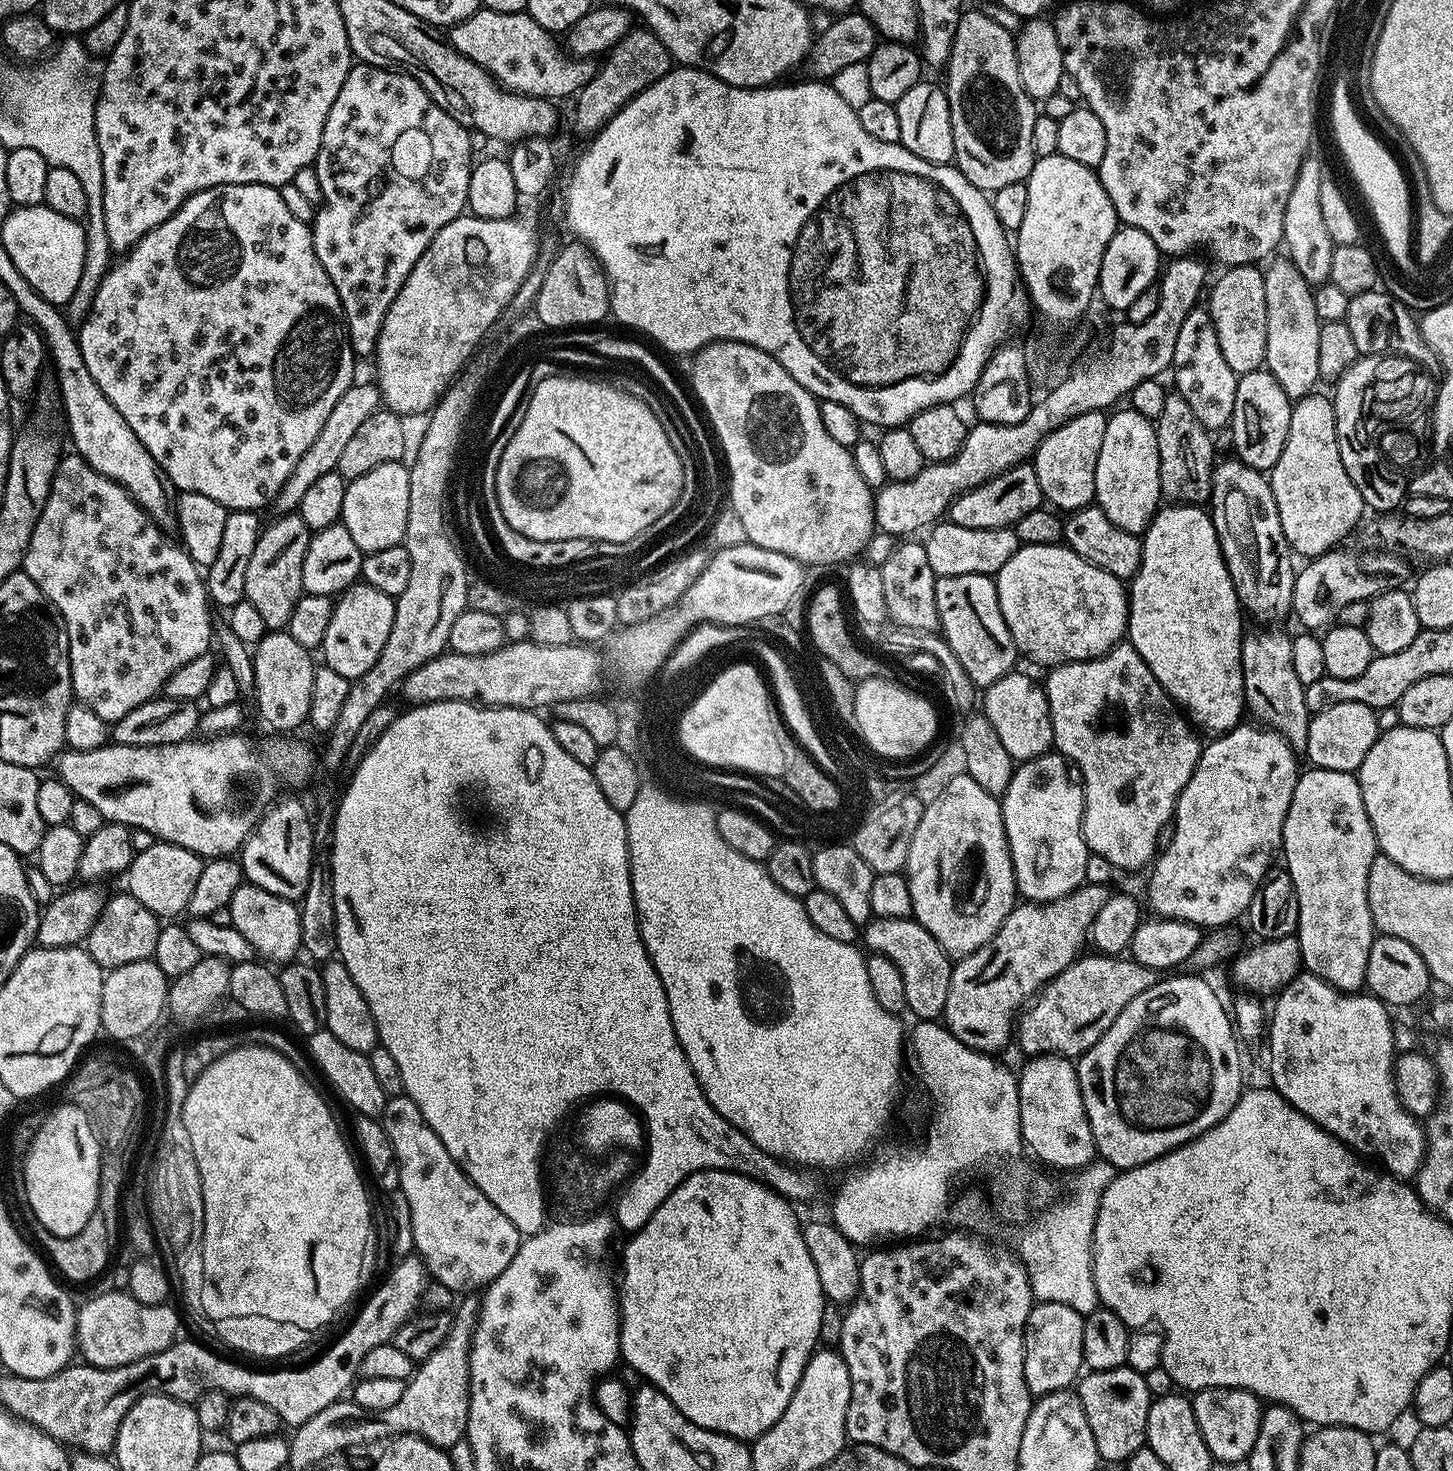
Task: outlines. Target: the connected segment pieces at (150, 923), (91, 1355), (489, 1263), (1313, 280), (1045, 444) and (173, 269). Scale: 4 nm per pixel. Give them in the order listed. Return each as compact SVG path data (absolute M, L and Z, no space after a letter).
M130 894L116 896L105 903L90 931L86 941L86 950L98 962L100 967L111 970L126 966L126 962L138 962L156 955L156 943L160 933L161 921Z
M127 1291L104 1292L93 1300L88 1300L84 1305L79 1305L74 1316L74 1344L82 1355L83 1363L92 1364L96 1368L117 1368L135 1360L158 1354L166 1350L177 1339L176 1331L180 1328L180 1316L171 1308L171 1303L143 1304L129 1296Z
M393 1096L385 1099L382 1123L386 1130L386 1138L390 1138L390 1146L394 1146L396 1161L400 1167L399 1195L404 1195L406 1211L410 1214L412 1223L412 1243L424 1264L427 1265L431 1277L444 1288L452 1292L468 1294L477 1288L483 1289L491 1284L506 1266L510 1266L510 1258L518 1254L522 1233L516 1229L514 1222L474 1186L474 1182L460 1168L454 1158L442 1146L442 1138L430 1130L426 1118L422 1118L422 1110L410 1097Z
M1314 154L1306 155L1298 170L1294 188L1290 190L1284 218L1282 244L1285 249L1288 247L1287 259L1292 261L1304 281L1313 286L1319 286L1328 280L1330 261L1334 258L1334 245L1322 218L1322 182L1325 178L1326 172L1320 165L1319 158Z
M1086 411L1058 425L1036 447L1034 467L1038 474L1038 486L1044 500L1053 509L1071 514L1079 508L1089 507L1095 501L1098 454L1102 454L1102 438L1106 435L1107 421L1108 416L1103 411Z
M219 184L194 193L170 219L146 233L125 256L128 257L121 264L116 262L109 267L84 323L78 328L80 355L94 382L156 459L170 484L172 479L176 490L206 494L206 498L214 498L222 507L237 512L271 505L352 384L352 344L348 341L344 307L312 244L309 225L290 214L279 188L265 184Z

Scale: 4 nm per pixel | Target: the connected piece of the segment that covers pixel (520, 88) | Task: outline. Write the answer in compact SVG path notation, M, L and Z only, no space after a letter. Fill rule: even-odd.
M481 7L470 18L451 25L450 32L450 43L456 51L473 60L498 85L522 96L538 96L549 102L560 102L563 96L575 97L598 69L591 59L560 52L556 46L557 37L538 26L527 11L495 12Z

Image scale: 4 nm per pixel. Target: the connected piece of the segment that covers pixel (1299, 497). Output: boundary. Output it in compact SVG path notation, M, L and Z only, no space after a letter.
M1315 395L1301 396L1293 403L1286 446L1282 446L1278 462L1270 469L1270 483L1278 506L1278 518L1282 522L1282 534L1289 549L1303 558L1323 557L1354 532L1360 515L1366 512L1362 494L1358 494L1358 486L1350 482L1350 474L1346 474L1346 466L1342 466L1342 454L1338 454L1336 405L1329 397L1327 400L1324 396Z

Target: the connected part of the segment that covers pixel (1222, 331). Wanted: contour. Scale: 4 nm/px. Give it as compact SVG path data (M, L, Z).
M1237 264L1228 266L1223 269L1224 273L1216 280L1216 285L1207 293L1208 304L1206 303L1206 311L1212 315L1214 322L1214 330L1218 334L1218 346L1222 346L1222 358L1226 358L1226 366L1230 366L1230 370L1234 370L1238 374L1246 372L1255 372L1265 363L1264 355L1266 354L1266 286L1264 285L1264 273L1259 267L1251 264Z

